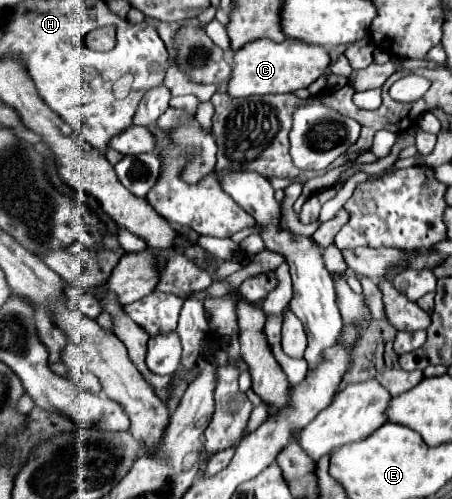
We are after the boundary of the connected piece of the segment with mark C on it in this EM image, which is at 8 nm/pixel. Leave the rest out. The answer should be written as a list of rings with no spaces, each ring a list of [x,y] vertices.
[[[258,39],[246,43],[234,55],[234,69],[226,83],[226,91],[232,97],[250,97],[250,95],[268,95],[268,93],[292,93],[314,83],[330,67],[330,55],[322,45],[308,45],[306,41],[286,39],[274,43],[270,39]]]

